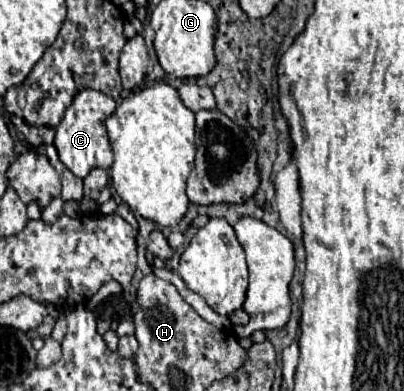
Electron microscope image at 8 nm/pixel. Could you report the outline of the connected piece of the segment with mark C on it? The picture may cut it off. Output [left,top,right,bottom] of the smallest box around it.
[54,90,116,178]

